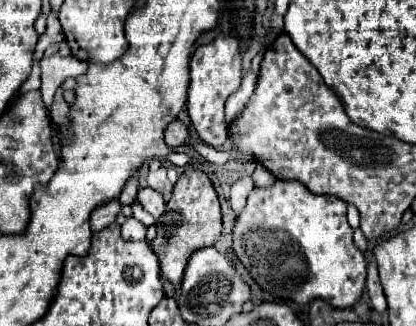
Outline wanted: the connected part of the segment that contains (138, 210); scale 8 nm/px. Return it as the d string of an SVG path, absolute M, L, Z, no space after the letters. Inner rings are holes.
M134 201L134 203L132 203L132 209L134 209L134 217L136 217L144 227L150 227L150 225L154 225L154 223L156 223L156 219L154 219L150 213L146 213L146 211L138 205L138 201Z

